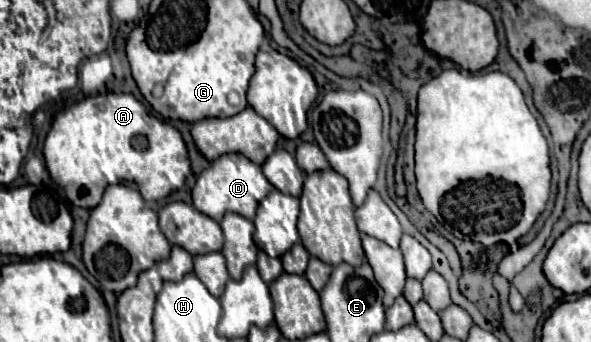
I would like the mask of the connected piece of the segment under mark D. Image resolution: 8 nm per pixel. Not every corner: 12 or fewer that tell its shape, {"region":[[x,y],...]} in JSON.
{"region":[[240,153],[212,161],[192,189],[200,213],[254,219],[272,185]]}

